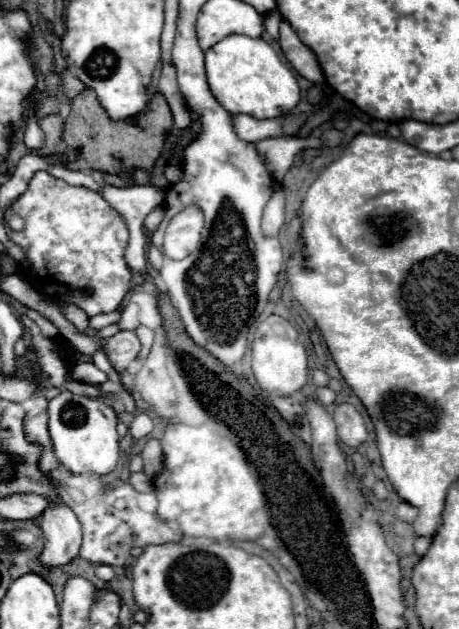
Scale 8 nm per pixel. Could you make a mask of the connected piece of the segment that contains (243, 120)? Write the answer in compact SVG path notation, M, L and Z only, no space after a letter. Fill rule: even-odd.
M237 115L233 117L235 121L235 131L243 141L263 141L271 137L281 137L283 127L279 119L255 119L249 115Z

